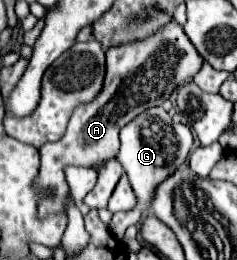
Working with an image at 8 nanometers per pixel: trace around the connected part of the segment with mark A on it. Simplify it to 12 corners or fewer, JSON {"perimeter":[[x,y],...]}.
{"perimeter":[[178,22],[106,50],[104,88],[40,148],[38,214],[64,212],[64,166],[118,156],[118,132],[192,80]]}

